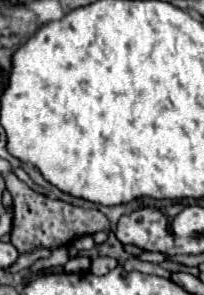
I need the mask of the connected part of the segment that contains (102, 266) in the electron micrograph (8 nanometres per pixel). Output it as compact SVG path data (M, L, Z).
M97 256L97 258L93 258L91 272L93 274L107 274L115 266L117 266L117 260L115 258L111 258L111 256Z

